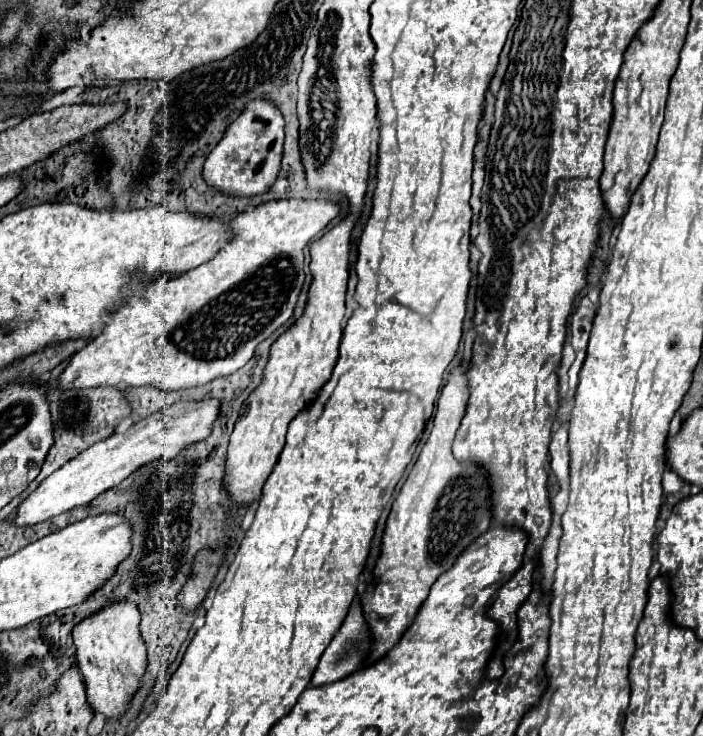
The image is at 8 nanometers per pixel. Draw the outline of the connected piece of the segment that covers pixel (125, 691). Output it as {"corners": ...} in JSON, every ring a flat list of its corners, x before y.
{"corners":[[114,603,102,613,90,615,72,631,76,645,76,665,86,679,86,699,94,713,106,719,120,719,134,693,140,689,140,679,146,673,146,643,140,637,140,613,134,603]]}

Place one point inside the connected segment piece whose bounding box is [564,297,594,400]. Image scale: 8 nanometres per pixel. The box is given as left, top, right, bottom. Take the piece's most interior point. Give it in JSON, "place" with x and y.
{"place":[581,322]}

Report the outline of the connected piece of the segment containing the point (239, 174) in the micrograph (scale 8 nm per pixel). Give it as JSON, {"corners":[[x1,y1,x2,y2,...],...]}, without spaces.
{"corners":[[254,101,242,115,228,127,224,139,214,147,204,163,204,179,208,185,238,197,258,195,270,189,280,171,284,143,282,113,266,101]]}

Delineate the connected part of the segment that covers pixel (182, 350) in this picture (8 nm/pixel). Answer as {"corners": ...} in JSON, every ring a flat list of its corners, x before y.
{"corners":[[282,199,258,205,252,211,240,213,230,221,234,239,218,255,186,271,182,277,158,279,132,305,120,307,104,331,84,349,72,355,58,385,62,389,84,387,142,387,154,385,158,389,174,391,194,385,204,385,214,377,238,371,254,355,258,343,270,337,292,315,298,295,304,285,304,247,340,213,340,203,330,199]]}

